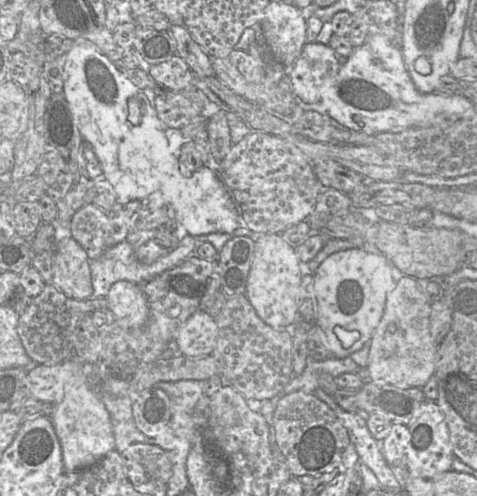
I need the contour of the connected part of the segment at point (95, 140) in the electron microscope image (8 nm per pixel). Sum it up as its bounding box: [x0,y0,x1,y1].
[63,40,244,237]

